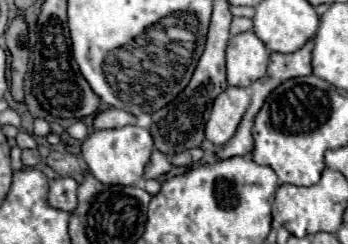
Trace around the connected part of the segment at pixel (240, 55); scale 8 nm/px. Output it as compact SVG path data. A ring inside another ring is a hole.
M252 32L236 34L228 40L226 48L226 68L230 86L250 86L254 80L266 74L268 50L262 40Z

